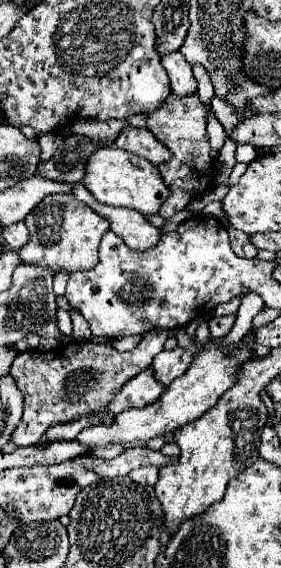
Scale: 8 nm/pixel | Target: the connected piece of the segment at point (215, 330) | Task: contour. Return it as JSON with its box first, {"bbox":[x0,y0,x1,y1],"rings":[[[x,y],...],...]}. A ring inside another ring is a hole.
{"bbox":[210,313,236,339],"rings":[[[236,313],[232,315],[222,315],[222,317],[214,317],[210,321],[210,333],[212,333],[212,339],[222,339],[230,333],[232,325],[236,321]]]}

